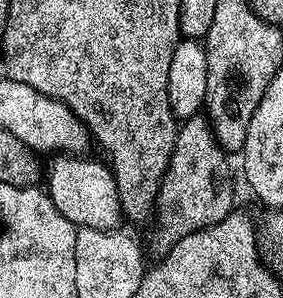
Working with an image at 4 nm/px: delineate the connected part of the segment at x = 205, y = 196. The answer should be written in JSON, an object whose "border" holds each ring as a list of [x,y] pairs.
{"border":[[[207,116],[187,118],[177,128],[174,151],[170,155],[168,170],[156,196],[156,234],[152,237],[152,249],[156,255],[169,253],[172,245],[186,235],[214,223],[222,223],[226,215],[233,213],[232,169],[228,166],[227,159],[229,160],[225,150],[221,149],[212,134]]]}

